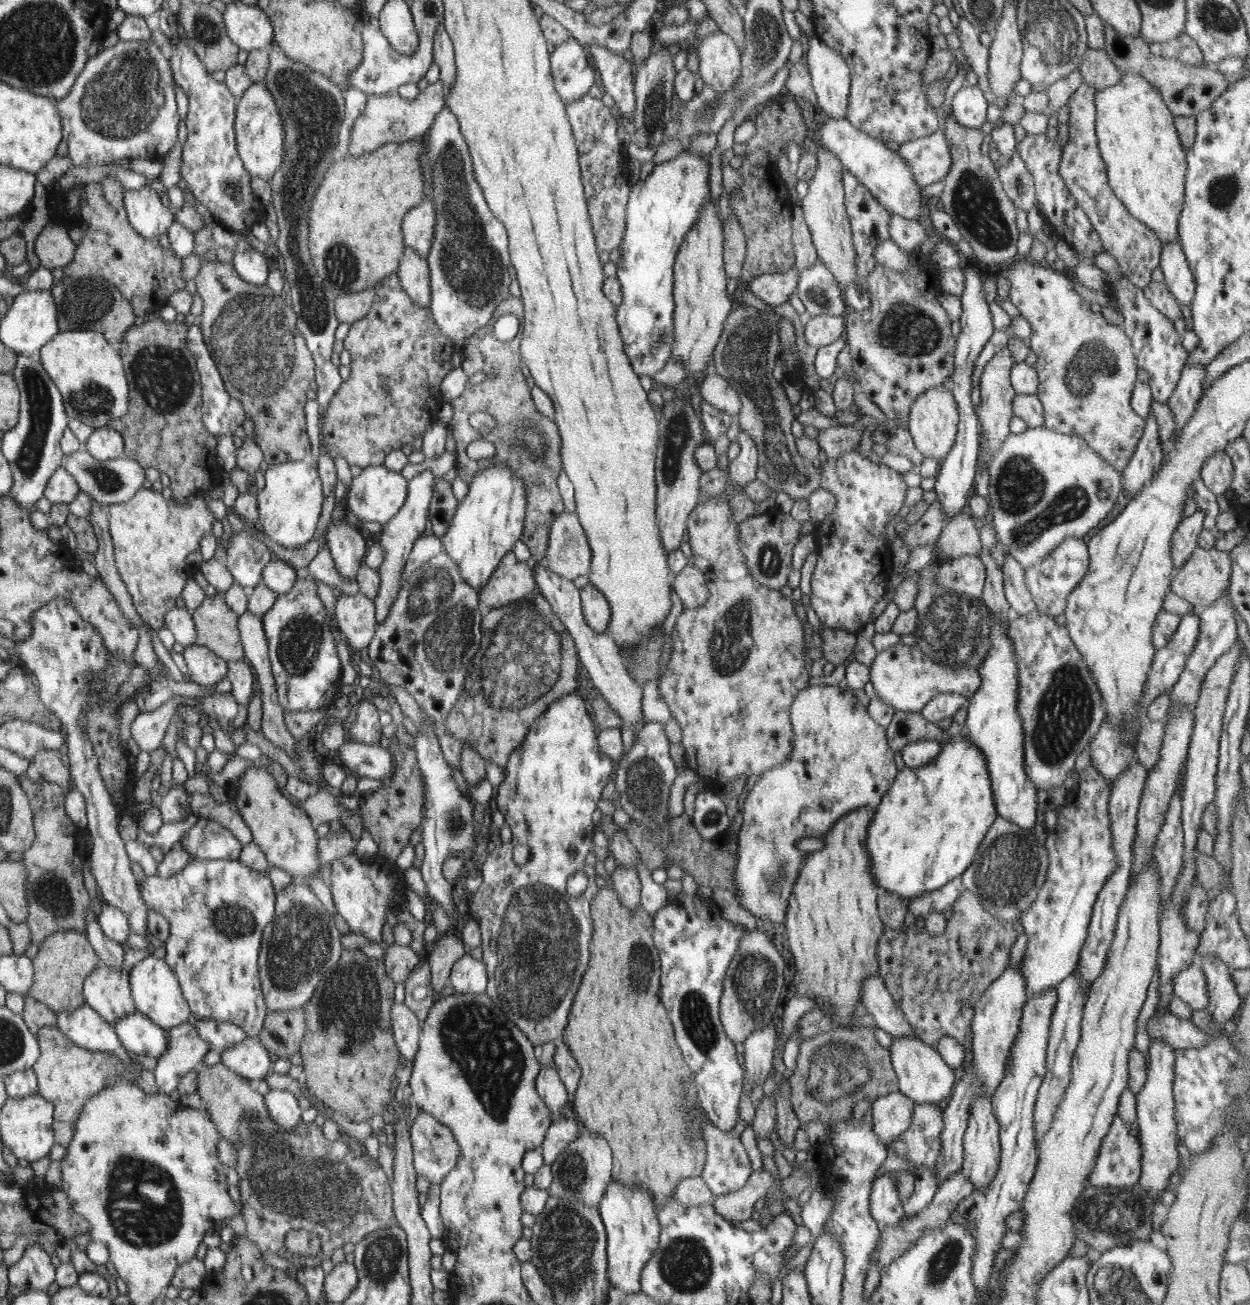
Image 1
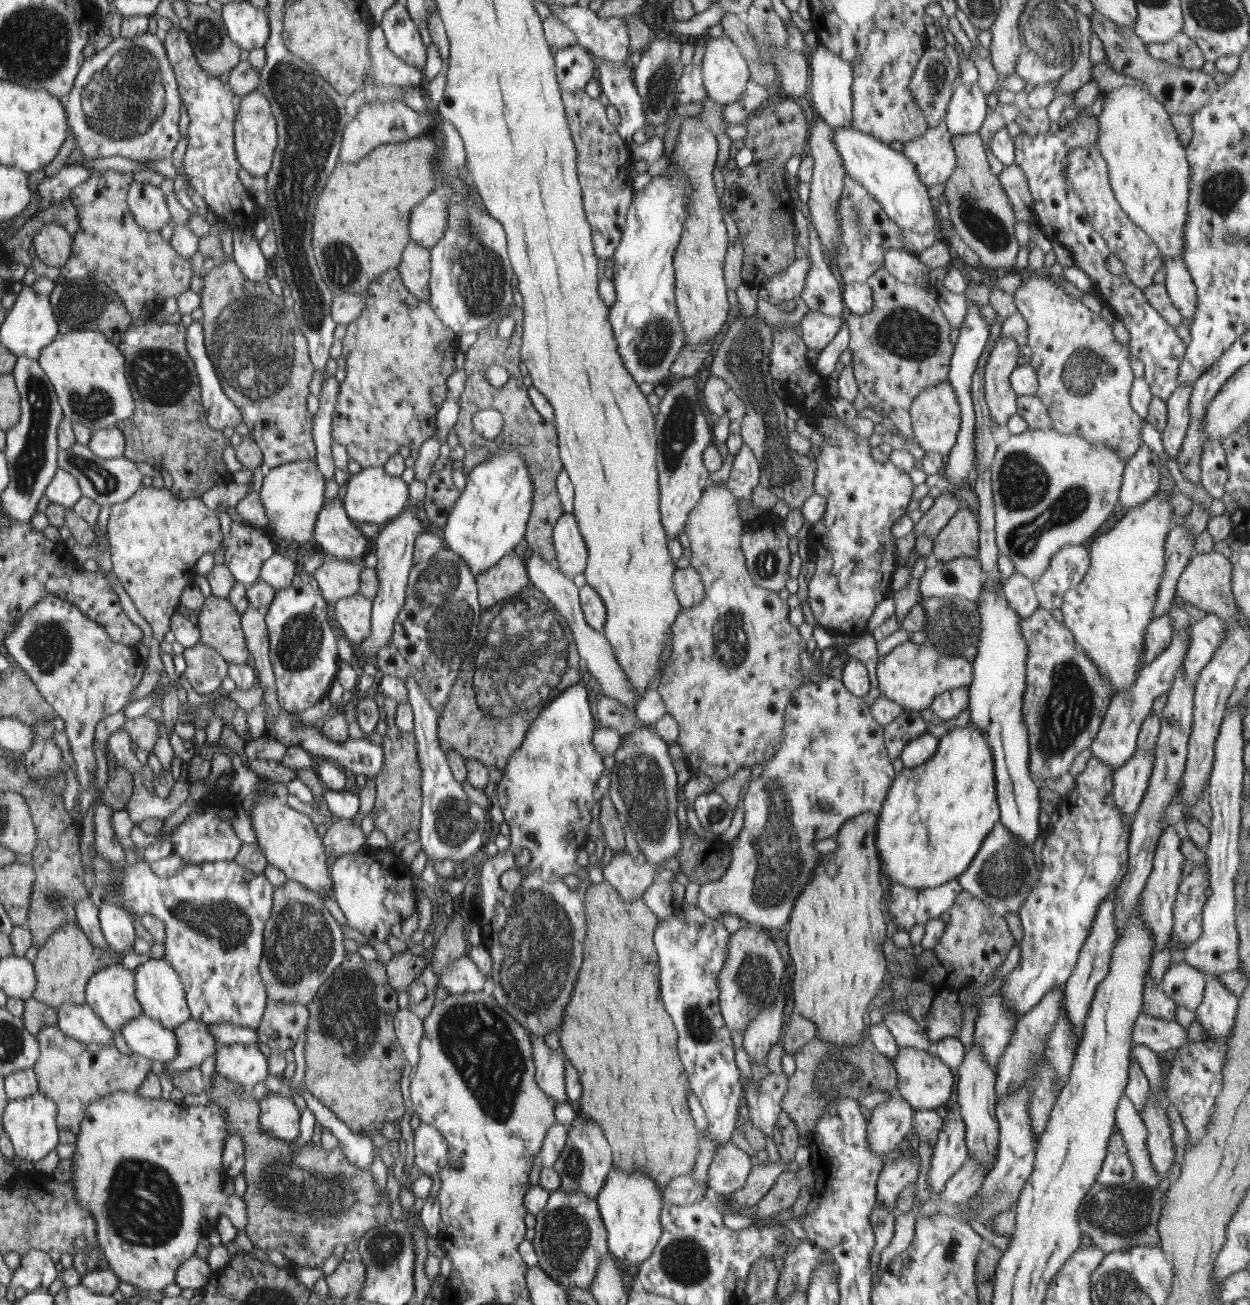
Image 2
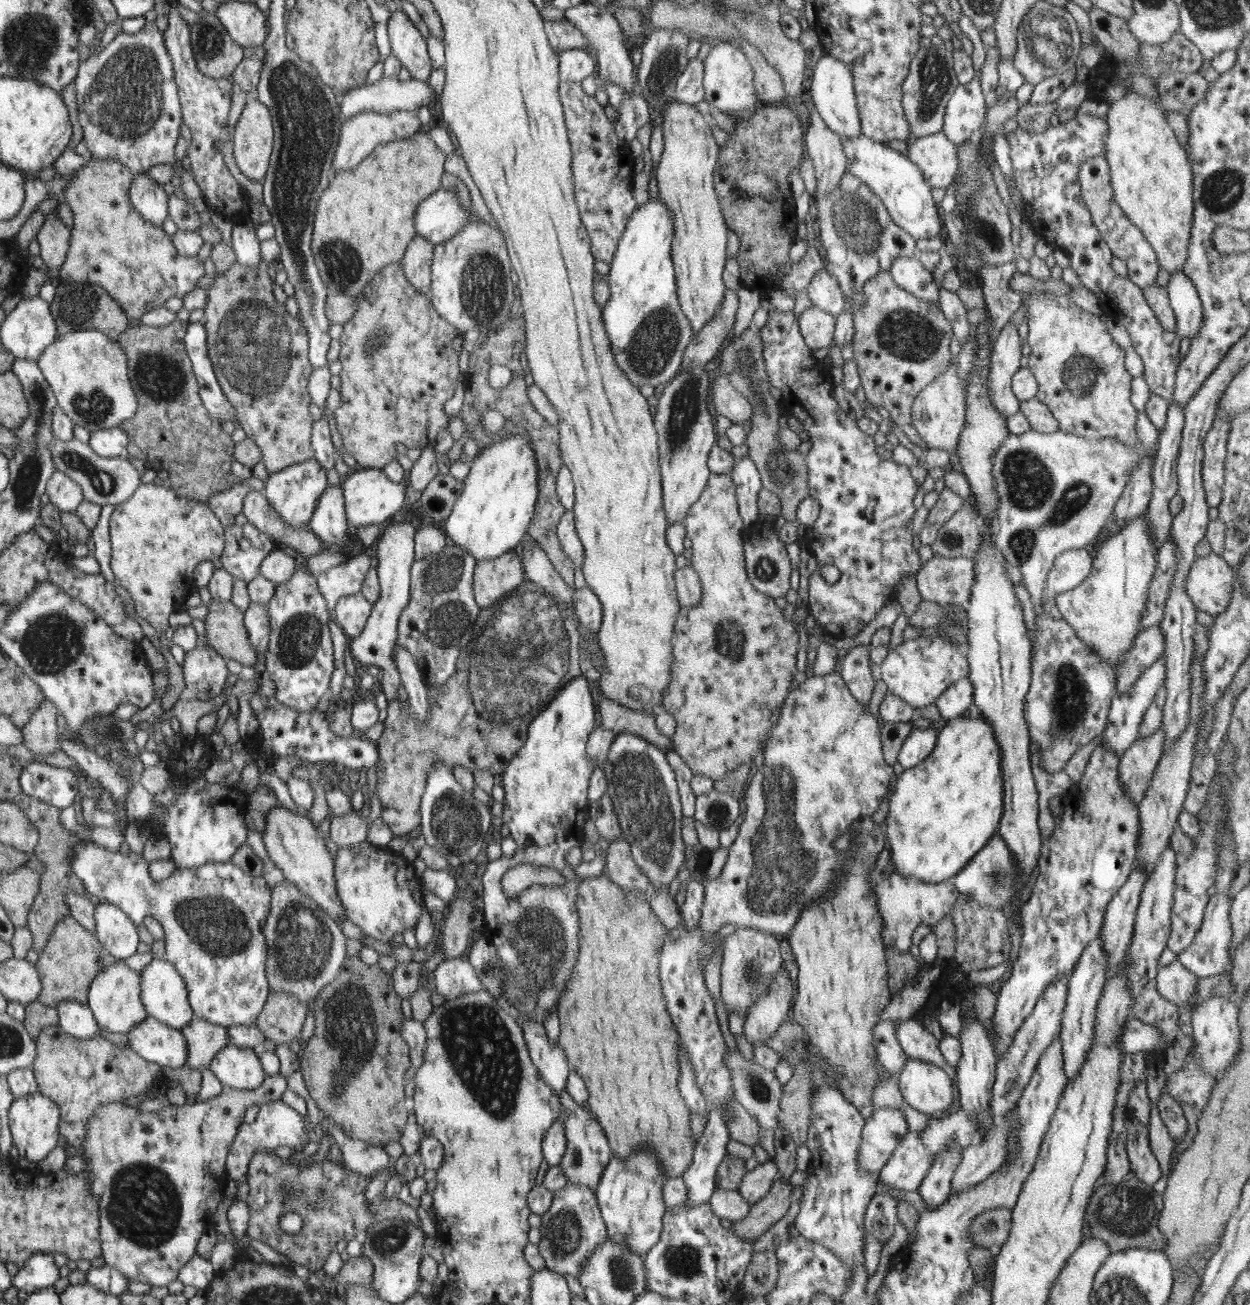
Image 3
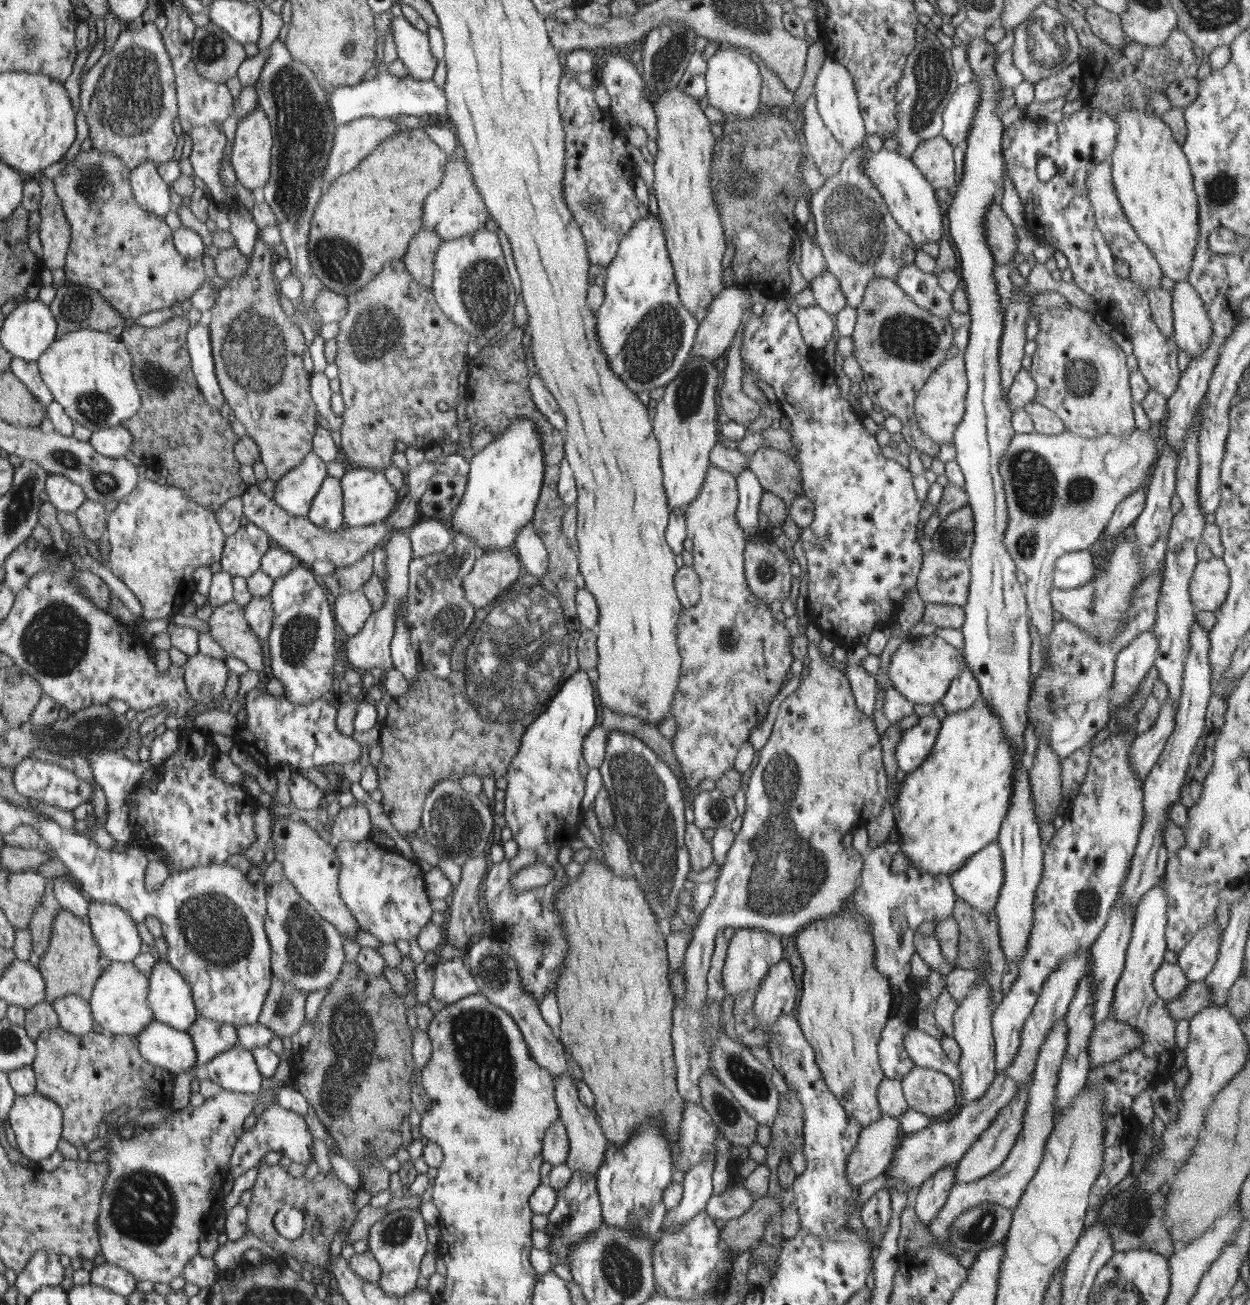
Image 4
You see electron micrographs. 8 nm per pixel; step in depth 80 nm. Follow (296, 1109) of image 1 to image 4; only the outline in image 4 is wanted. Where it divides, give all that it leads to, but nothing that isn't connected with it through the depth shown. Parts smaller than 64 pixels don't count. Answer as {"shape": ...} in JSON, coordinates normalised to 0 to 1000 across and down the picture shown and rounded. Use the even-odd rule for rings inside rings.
{"shape":[[[221,844],[215,847],[210,852],[210,855],[199,867],[195,867],[194,870],[189,876],[188,882],[186,884],[185,891],[186,901],[194,901],[198,898],[200,895],[203,895],[207,892],[208,889],[220,881],[226,883],[227,886],[230,886],[232,889],[238,891],[246,891],[248,887],[251,887],[250,874],[251,871],[246,867],[245,860],[240,854],[222,847]]]}

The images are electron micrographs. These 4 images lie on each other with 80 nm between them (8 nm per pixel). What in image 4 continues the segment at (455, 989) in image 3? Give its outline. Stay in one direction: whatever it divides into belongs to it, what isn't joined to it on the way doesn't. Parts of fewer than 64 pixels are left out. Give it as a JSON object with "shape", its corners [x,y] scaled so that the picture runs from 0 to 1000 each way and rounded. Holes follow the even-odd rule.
{"shape":[[[363,733],[347,740],[346,763],[357,769],[376,763],[383,759],[382,752],[376,746],[377,742],[373,740],[372,734]]]}

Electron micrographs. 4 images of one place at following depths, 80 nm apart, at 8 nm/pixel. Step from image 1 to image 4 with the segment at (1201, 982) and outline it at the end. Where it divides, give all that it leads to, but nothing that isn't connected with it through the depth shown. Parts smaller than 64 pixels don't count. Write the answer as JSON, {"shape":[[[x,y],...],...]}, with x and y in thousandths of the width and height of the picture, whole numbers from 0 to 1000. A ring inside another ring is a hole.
{"shape":[[[930,738],[922,750],[926,762],[934,768],[946,763],[950,754],[950,749],[942,738]]]}

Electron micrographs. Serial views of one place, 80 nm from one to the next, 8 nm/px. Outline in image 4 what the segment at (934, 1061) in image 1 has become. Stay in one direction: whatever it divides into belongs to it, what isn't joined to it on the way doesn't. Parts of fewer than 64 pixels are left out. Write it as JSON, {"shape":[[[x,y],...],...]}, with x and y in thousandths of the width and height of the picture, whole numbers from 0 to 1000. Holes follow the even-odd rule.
{"shape":[[[732,817],[722,825],[721,831],[726,848],[746,858],[765,848],[765,830],[754,821]]]}

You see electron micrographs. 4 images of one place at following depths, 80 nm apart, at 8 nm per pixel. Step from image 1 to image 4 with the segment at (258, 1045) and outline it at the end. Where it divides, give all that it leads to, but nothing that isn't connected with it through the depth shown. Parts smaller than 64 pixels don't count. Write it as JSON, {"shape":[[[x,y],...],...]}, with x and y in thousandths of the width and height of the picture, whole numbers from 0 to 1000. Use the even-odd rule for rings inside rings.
{"shape":[[[188,800],[172,809],[168,814],[157,818],[155,825],[167,826],[178,834],[191,838],[206,838],[210,832],[210,824],[201,805]]]}

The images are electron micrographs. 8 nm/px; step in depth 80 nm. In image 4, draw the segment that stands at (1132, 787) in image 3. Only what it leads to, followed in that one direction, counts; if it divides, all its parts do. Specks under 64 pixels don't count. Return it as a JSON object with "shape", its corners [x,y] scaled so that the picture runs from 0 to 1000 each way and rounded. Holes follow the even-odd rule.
{"shape":[[[934,533],[932,539],[929,540],[926,554],[918,561],[911,562],[906,568],[903,573],[903,584],[913,598],[916,598],[926,584],[934,565],[939,559],[940,547],[941,544],[938,543],[937,535]]]}

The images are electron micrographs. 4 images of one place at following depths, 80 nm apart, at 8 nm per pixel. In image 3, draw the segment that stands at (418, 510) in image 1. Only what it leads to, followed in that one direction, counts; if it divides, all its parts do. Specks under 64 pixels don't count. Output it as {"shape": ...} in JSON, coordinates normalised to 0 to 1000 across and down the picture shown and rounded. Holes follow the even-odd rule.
{"shape":[[[322,398],[310,401],[306,403],[306,408],[302,415],[302,434],[304,454],[300,466],[294,475],[288,487],[281,490],[278,493],[279,499],[284,507],[290,507],[294,510],[302,510],[305,513],[304,524],[309,536],[317,536],[321,524],[321,518],[314,505],[315,493],[318,492],[318,480],[322,468],[327,461],[329,447],[329,434],[332,430],[332,409],[334,405]]]}

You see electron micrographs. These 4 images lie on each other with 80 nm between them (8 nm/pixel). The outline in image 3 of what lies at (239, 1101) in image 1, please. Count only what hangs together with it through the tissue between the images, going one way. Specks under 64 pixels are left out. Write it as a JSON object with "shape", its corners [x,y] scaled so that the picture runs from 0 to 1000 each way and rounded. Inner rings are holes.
{"shape":[[[213,880],[204,883],[197,900],[199,909],[198,946],[222,958],[229,967],[242,969],[251,973],[258,970],[270,952],[279,951],[288,944],[292,945],[301,934],[291,916],[295,907],[294,900],[284,899],[277,892],[272,893],[262,888],[241,895],[238,892],[232,890],[232,887],[225,887]],[[230,927],[237,929],[242,935],[241,943],[232,949],[229,949],[231,946],[224,941],[224,930]]]}

